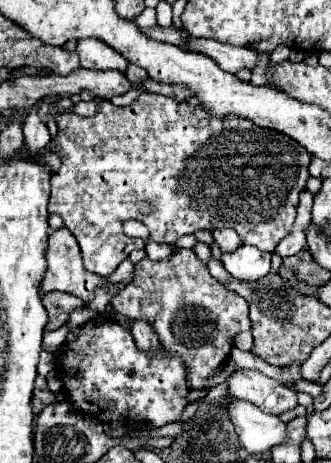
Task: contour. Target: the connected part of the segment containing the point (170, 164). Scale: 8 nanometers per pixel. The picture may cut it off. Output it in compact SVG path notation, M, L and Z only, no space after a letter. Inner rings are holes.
M140 93L140 97L128 105L128 107L116 107L112 105L110 101L102 101L100 103L100 111L92 117L92 119L84 119L76 113L64 113L64 115L58 115L56 117L56 123L60 127L60 133L56 139L52 139L52 143L48 145L48 149L44 149L42 153L56 153L62 161L60 169L58 171L52 171L52 193L50 193L50 203L48 203L48 213L56 213L62 217L64 221L64 227L70 229L74 233L74 237L78 239L78 245L82 249L82 257L84 257L84 267L100 277L108 277L116 271L116 267L128 259L130 251L134 249L144 249L144 241L142 239L134 239L134 237L128 237L124 235L122 231L122 223L126 219L138 219L142 221L148 231L150 231L150 239L156 241L156 243L166 243L166 245L172 245L178 237L182 235L190 235L194 233L196 229L216 229L216 227L230 227L234 229L242 243L248 243L248 245L254 245L262 251L268 251L272 253L276 249L276 245L292 231L292 225L294 225L294 219L296 219L296 209L298 209L298 195L300 191L304 191L306 187L306 181L308 181L308 165L310 165L310 159L312 155L300 147L296 141L292 141L290 137L282 135L282 133L276 133L276 131L250 131L250 121L234 121L232 115L228 117L212 117L212 115L206 115L204 113L204 119L202 115L198 117L194 113L194 109L188 105L188 101L176 101L172 97L164 97L164 95L154 95L154 93ZM140 201L148 201L152 205L156 205L156 211L150 213L150 215L140 215L138 211L138 203Z

